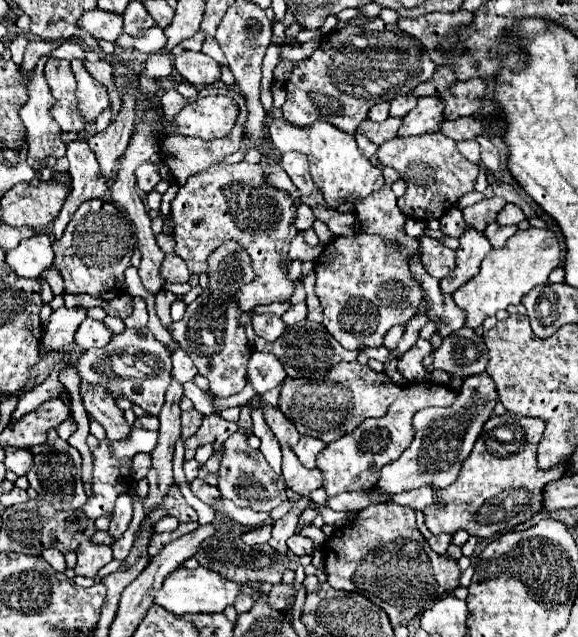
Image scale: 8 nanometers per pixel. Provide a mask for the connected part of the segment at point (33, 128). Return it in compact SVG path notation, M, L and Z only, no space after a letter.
M44 55L44 57L36 63L36 67L34 67L34 71L32 71L32 77L30 77L30 85L28 85L28 101L26 101L26 105L20 109L20 119L24 121L26 139L28 139L28 143L30 143L28 163L36 169L36 179L40 177L40 169L38 169L38 167L40 167L40 161L42 161L42 159L46 159L48 155L64 157L64 153L66 153L66 147L64 147L64 143L60 141L60 127L54 123L54 119L52 119L50 113L48 113L48 109L50 109L52 103L54 103L54 97L52 97L52 93L50 93L50 89L48 89L48 83L46 83L46 79L44 79L44 73L42 73L46 61L48 61L48 57Z

